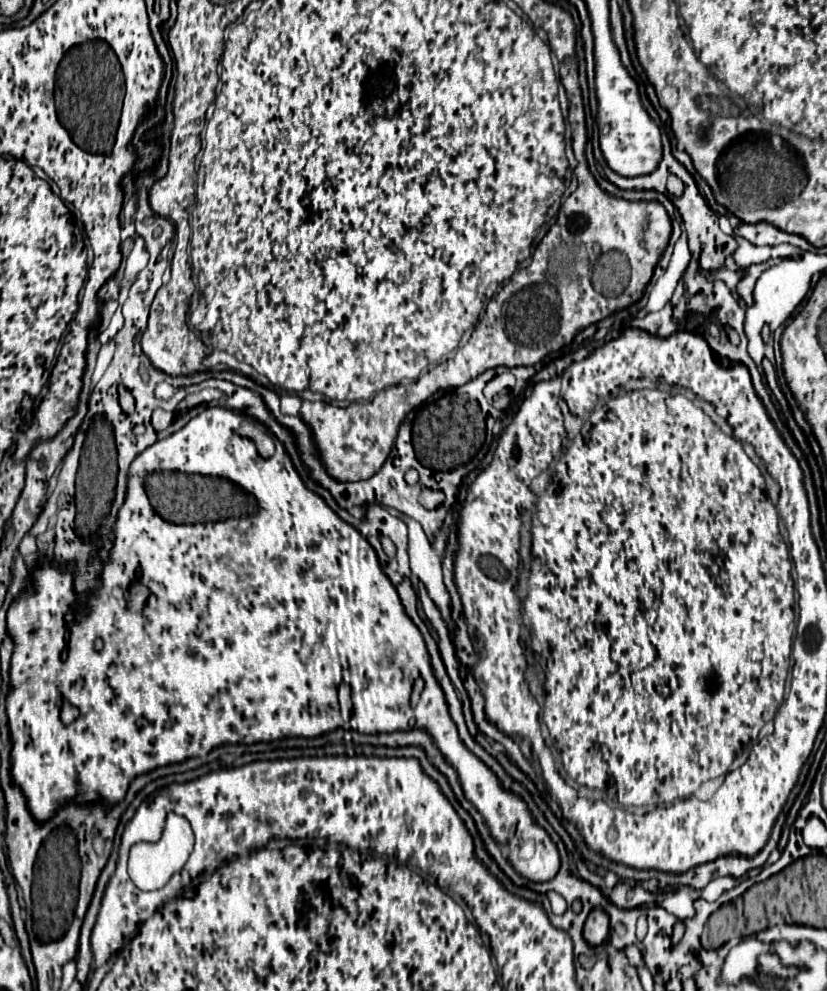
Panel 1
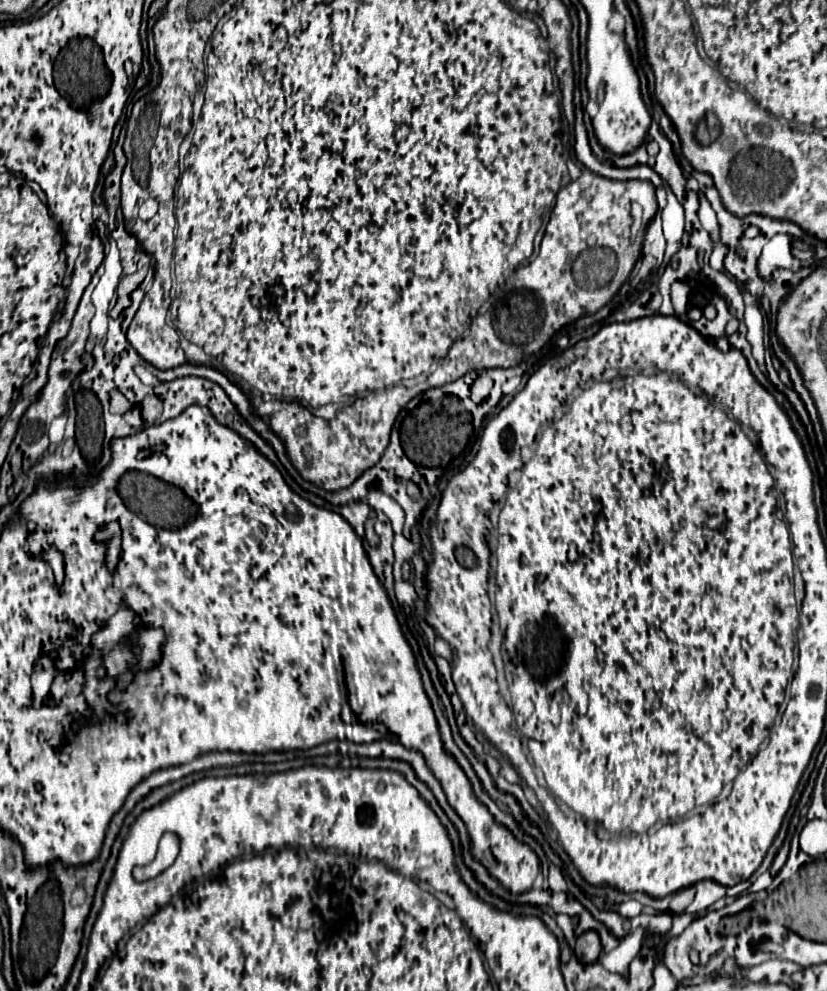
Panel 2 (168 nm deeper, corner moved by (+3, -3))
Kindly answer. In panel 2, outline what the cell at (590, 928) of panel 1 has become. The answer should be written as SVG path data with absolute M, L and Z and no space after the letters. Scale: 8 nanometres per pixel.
M587 930L583 932L579 938L577 938L577 944L575 944L575 954L577 958L583 962L583 964L591 964L597 960L601 952L601 940L597 936L595 930Z

